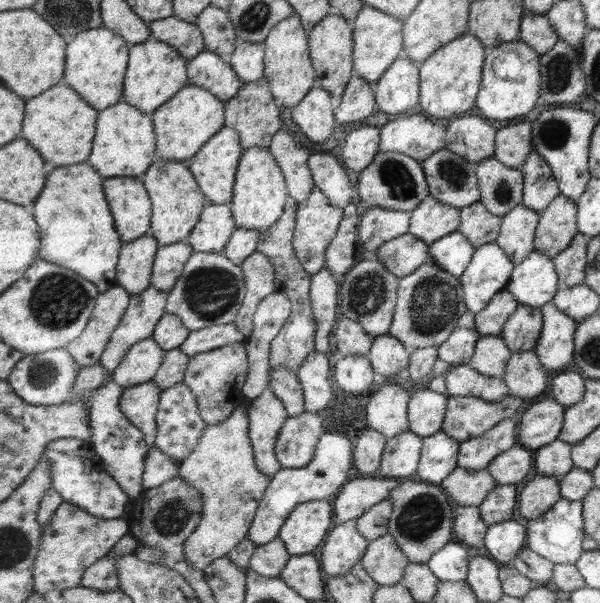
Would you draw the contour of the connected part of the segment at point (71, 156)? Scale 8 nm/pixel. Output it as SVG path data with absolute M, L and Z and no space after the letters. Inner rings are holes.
M58 84L46 90L46 94L27 99L25 116L21 137L32 142L42 152L49 166L80 164L86 162L93 153L98 110L68 84Z

